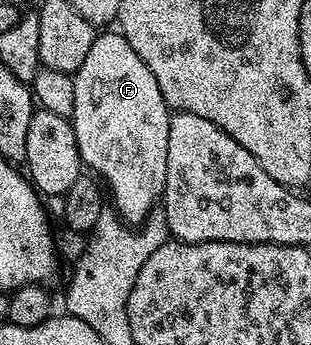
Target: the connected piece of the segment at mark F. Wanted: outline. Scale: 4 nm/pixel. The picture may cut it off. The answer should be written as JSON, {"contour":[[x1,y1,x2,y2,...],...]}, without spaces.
{"contour":[[101,32,96,35,91,44,91,49,87,52,87,57,83,59,83,64,77,69,73,75,73,83,75,84,75,112,72,116,73,131,75,132,75,140,79,144,79,156,82,163,86,167,89,166,94,175,113,193,112,205,115,207,122,219,129,224,140,224,154,213,153,206,162,201,165,185,167,184,167,136,169,135,169,119,171,111,169,106,163,100,163,92,159,92,159,84,155,84,155,76,151,76,151,68,147,68,147,64,143,64,143,60,139,60,139,56,135,56,135,48,131,48,131,44,127,44,127,40,120,32,113,34,105,34,109,32]]}

